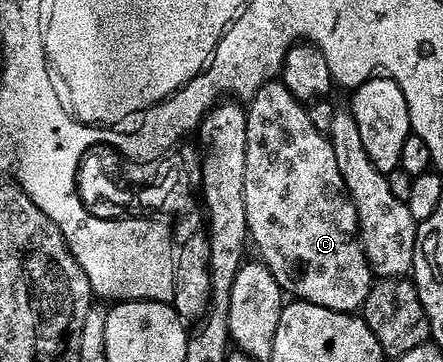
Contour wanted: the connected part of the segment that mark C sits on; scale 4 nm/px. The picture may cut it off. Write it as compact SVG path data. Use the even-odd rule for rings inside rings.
M272 80L260 88L249 99L247 111L247 143L245 144L245 216L247 217L247 233L250 241L259 249L258 257L276 277L277 284L288 295L296 299L321 304L321 308L333 308L355 312L360 309L369 296L373 285L373 275L370 266L367 265L367 257L363 251L363 242L359 238L359 221L357 220L357 208L345 188L345 180L337 168L337 156L333 156L333 148L328 135L322 134L317 128L313 128L313 120L309 120L307 106L297 101L293 92L285 86L281 80Z

